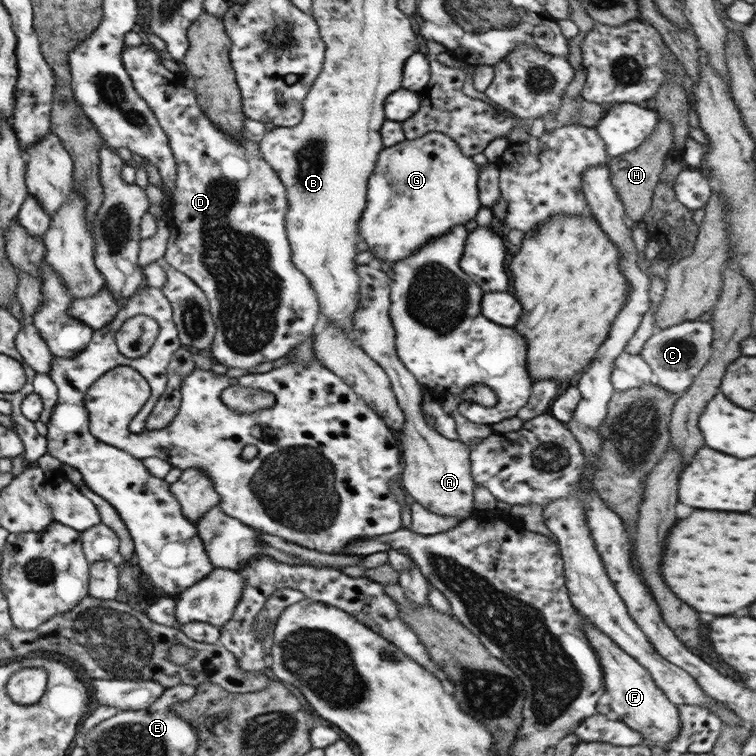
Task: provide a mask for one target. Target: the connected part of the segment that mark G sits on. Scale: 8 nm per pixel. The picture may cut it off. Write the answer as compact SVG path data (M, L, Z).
M430 132L424 137L385 147L370 174L367 203L359 220L359 239L366 242L368 252L374 253L375 263L389 269L399 260L414 255L433 238L444 236L455 226L474 219L482 207L477 188L480 170L471 157L462 154L452 138L442 133Z

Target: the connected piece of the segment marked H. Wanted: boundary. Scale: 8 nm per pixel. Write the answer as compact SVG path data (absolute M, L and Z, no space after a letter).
M658 122L652 136L648 136L640 147L627 154L611 157L608 162L610 169L610 182L617 190L618 196L623 202L625 212L630 218L638 223L647 210L652 206L653 194L660 181L660 174L663 172L664 160L674 145L672 138L672 126L668 122Z

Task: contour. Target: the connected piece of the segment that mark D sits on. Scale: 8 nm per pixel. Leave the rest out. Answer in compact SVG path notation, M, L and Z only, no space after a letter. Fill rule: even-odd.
M142 43L140 46L126 46L121 54L124 68L130 75L131 81L135 91L147 102L147 105L152 110L155 118L158 120L162 131L166 133L172 150L173 156L176 160L178 176L176 176L176 190L172 192L172 207L170 210L170 217L173 228L171 230L170 238L167 242L165 253L165 260L168 265L173 266L176 270L182 271L182 274L191 278L207 296L209 302L209 309L214 324L216 325L216 332L211 342L210 354L212 359L216 362L227 366L228 368L241 368L254 370L261 362L268 362L278 360L282 356L287 356L291 350L294 350L301 342L308 340L313 336L312 328L318 322L318 314L320 308L317 294L310 279L292 264L292 254L289 240L286 232L286 219L288 210L288 199L286 198L286 188L280 182L280 178L276 176L275 170L270 166L258 150L257 139L251 136L250 140L244 142L236 142L234 138L230 138L228 133L222 132L216 128L216 124L212 124L204 112L200 110L200 105L197 102L197 96L194 90L184 87L181 73L170 72L162 65L161 58L156 51L149 45Z

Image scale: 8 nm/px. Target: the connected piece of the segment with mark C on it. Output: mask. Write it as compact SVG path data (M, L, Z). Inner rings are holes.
M700 319L684 321L682 324L656 330L639 353L651 366L656 386L678 396L686 393L702 367L711 359L714 333L712 323Z

